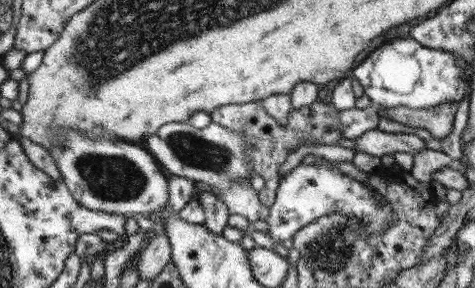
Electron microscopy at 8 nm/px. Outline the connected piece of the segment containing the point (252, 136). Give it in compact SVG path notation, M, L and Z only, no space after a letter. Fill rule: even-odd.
M314 100L310 106L304 106L304 108L298 108L298 110L292 106L284 127L268 114L257 101L224 105L214 109L209 115L215 123L232 129L232 131L242 131L242 138L250 141L250 148L246 150L246 155L250 157L255 176L260 176L265 181L266 186L263 190L260 190L259 198L262 205L269 208L274 204L279 186L278 168L290 152L293 152L302 144L331 145L342 138L338 113L340 113L340 110L332 102Z

